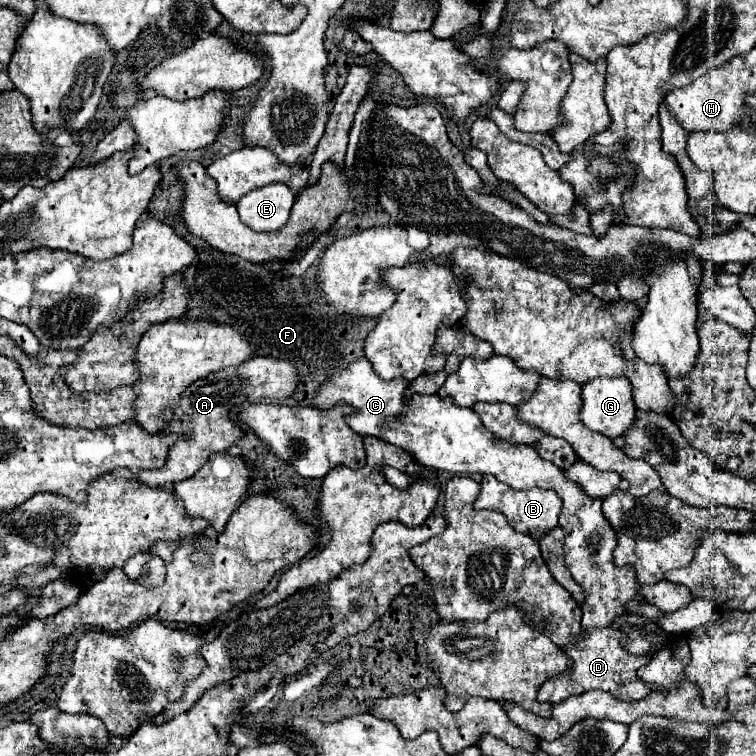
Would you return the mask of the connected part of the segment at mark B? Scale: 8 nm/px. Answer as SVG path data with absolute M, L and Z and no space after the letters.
M484 475L480 485L482 485L482 489L480 489L480 495L478 495L474 507L476 509L494 509L494 511L504 513L514 531L520 531L520 533L548 531L558 525L562 499L554 491L546 491L540 487L530 487L530 489L518 491L518 489L512 489L512 487L500 483L494 475Z

